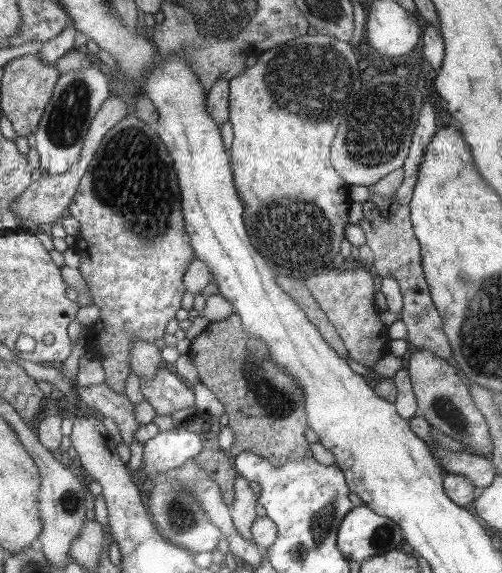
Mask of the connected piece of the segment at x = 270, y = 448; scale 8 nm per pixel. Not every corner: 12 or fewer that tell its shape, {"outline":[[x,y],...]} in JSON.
{"outline":[[237,314],[187,353],[235,437],[273,466],[311,456],[301,388]]}

